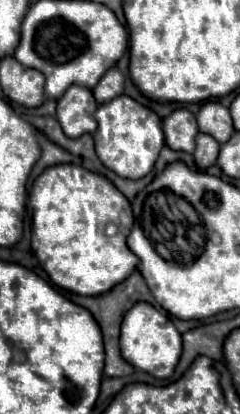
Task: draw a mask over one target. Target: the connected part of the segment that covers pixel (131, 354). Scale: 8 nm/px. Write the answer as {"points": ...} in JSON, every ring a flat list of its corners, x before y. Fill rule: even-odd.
{"points":[[135,303,121,325,121,355,133,367,139,367,153,377,167,379,173,375,181,355,181,333,175,329,171,319,159,313,151,303]]}

